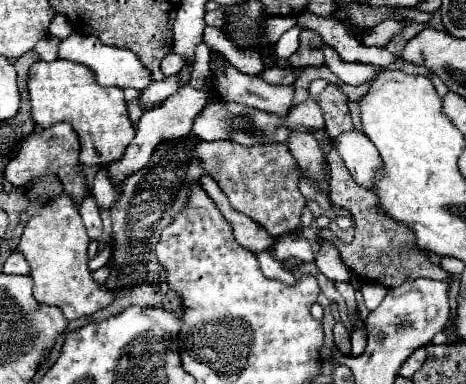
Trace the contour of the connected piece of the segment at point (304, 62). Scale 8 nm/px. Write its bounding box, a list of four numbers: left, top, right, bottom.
[288,28,324,67]

